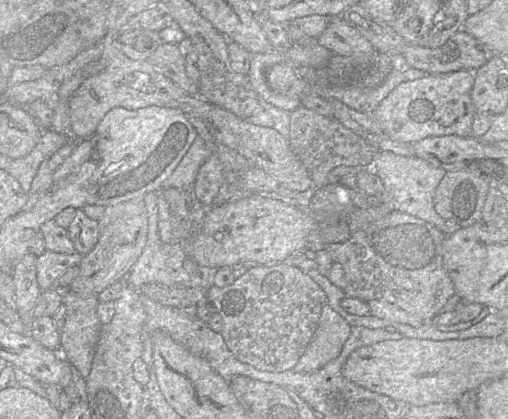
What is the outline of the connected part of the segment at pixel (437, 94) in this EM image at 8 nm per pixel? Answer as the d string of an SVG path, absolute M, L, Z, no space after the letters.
M459 70L428 74L395 87L371 113L381 131L392 140L415 143L427 137L456 135L469 137L476 113L471 100L474 72Z

